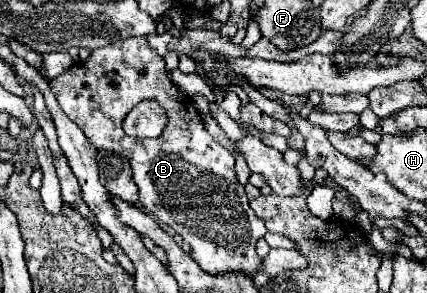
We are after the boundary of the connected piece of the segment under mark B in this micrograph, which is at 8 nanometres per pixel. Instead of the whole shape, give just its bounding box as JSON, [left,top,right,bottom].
[50,37,266,274]

